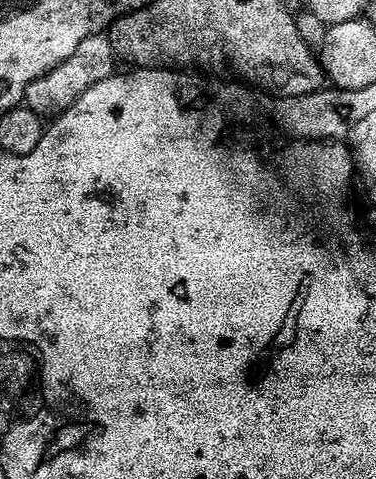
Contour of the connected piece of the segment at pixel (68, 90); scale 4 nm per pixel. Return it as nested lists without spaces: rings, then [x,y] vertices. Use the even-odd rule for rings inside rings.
[[[106,34],[90,35],[77,45],[74,53],[65,57],[49,73],[37,77],[37,81],[29,81],[23,94],[23,103],[33,109],[40,117],[59,117],[70,109],[74,103],[79,102],[82,95],[86,95],[89,88],[94,87],[97,81],[109,77],[115,70],[117,56],[111,50],[111,40]]]

